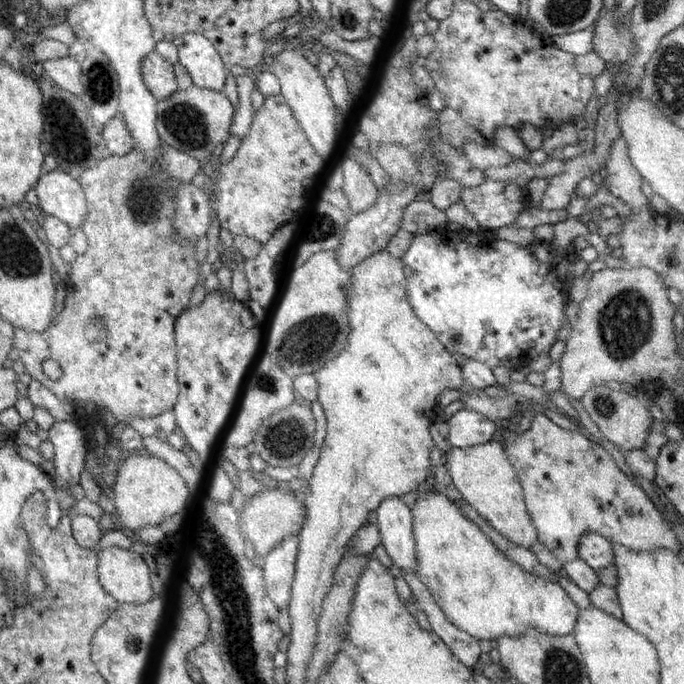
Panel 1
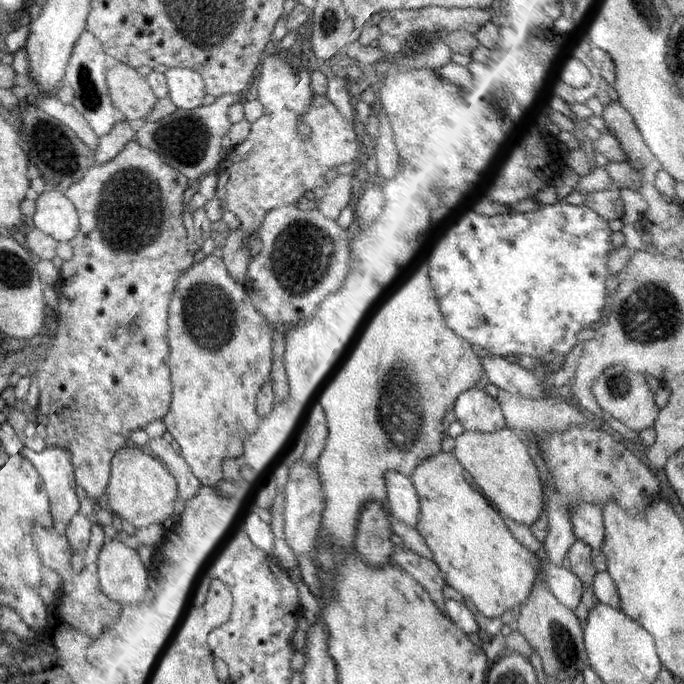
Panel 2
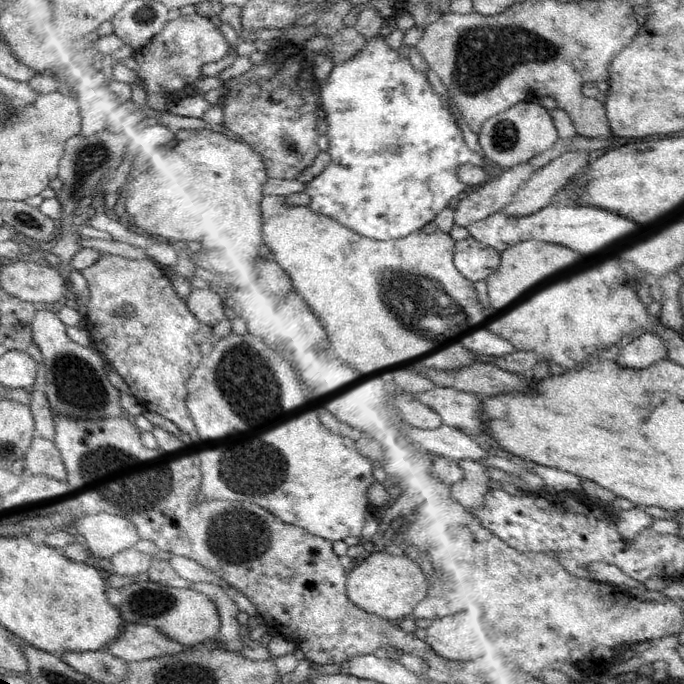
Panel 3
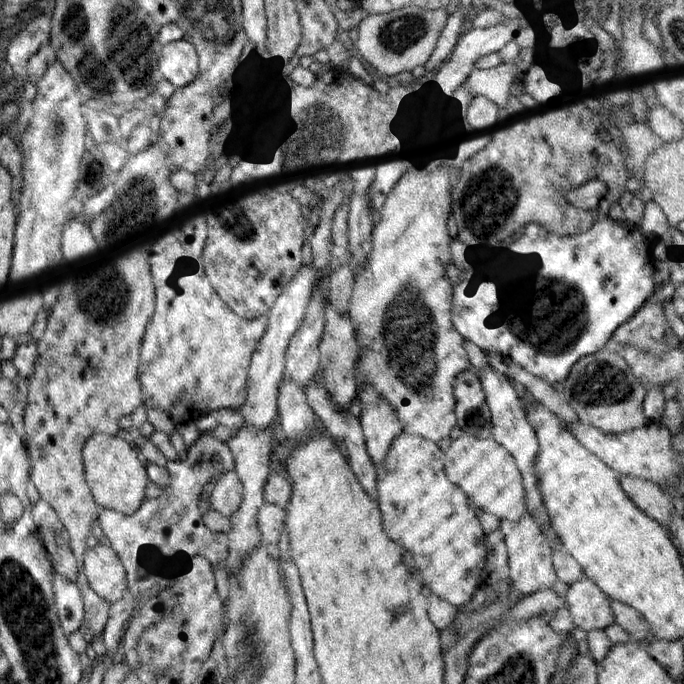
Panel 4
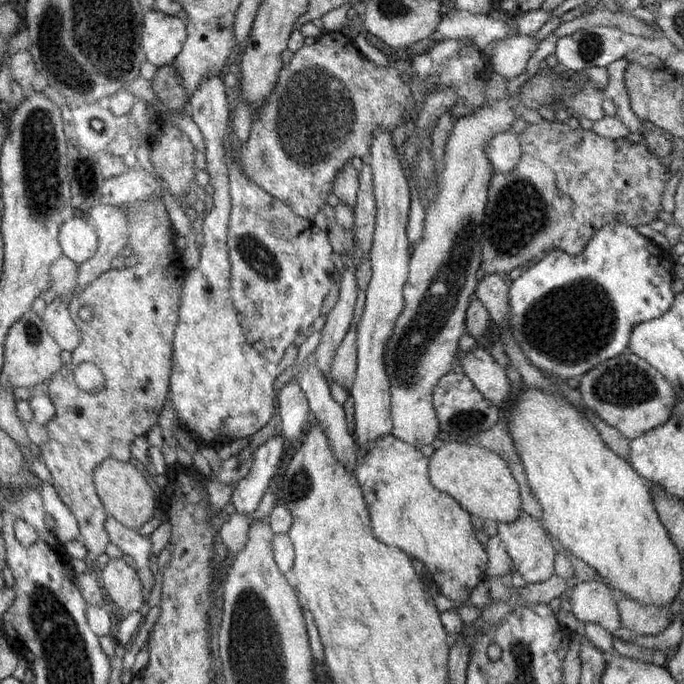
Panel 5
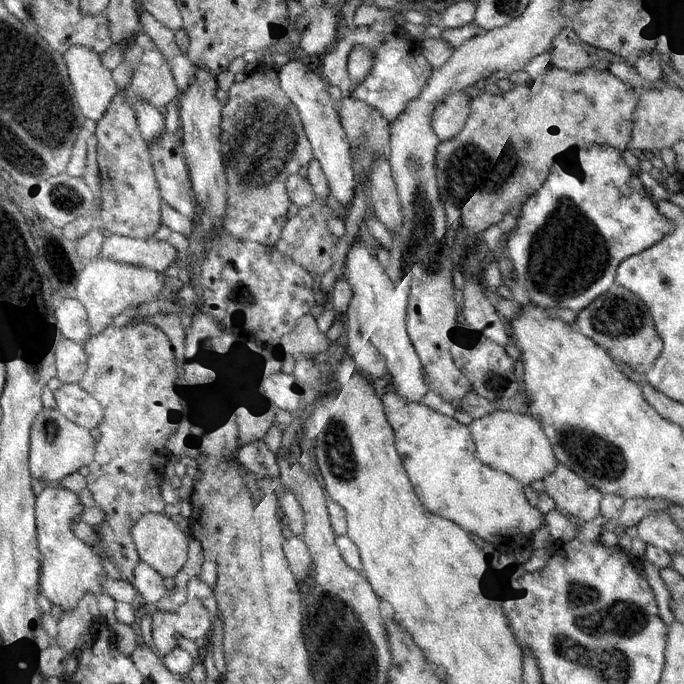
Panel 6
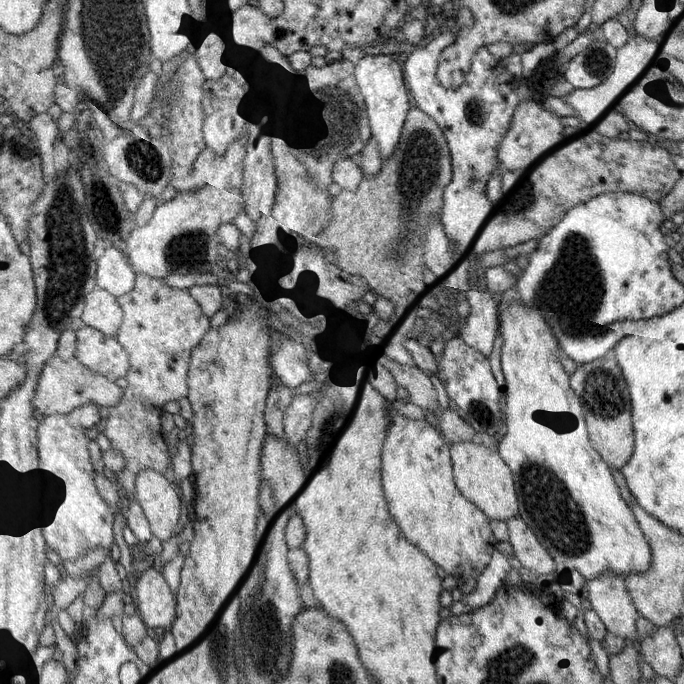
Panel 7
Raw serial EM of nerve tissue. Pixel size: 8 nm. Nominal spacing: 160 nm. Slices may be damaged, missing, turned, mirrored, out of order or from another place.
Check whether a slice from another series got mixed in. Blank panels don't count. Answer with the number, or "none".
none

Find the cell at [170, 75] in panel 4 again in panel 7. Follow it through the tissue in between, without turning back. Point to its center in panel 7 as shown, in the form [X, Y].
[168, 13]

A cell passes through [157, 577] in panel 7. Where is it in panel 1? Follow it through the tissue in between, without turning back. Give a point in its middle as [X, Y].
[127, 577]

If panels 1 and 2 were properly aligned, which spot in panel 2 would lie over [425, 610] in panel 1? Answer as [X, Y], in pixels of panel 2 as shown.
[449, 588]

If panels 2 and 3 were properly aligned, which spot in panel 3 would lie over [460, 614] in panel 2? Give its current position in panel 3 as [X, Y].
[635, 355]

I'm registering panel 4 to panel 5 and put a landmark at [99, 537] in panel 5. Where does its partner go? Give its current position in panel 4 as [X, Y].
[86, 527]

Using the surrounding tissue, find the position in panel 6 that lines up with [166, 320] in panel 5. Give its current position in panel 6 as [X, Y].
[158, 369]

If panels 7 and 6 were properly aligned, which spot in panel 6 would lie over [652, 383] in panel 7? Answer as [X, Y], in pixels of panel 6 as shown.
[666, 299]

